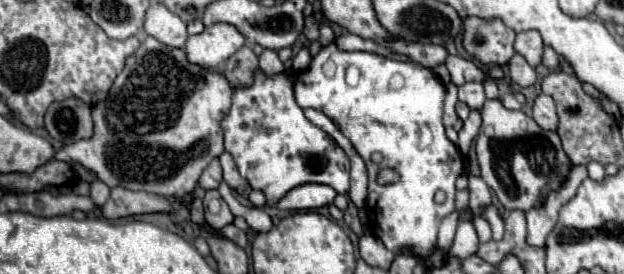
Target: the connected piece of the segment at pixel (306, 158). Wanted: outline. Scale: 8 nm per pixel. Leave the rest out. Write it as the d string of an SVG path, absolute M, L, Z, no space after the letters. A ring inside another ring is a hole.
M258 68L250 86L234 90L232 108L222 120L226 150L250 186L266 196L268 206L274 206L286 192L302 184L326 184L338 194L348 194L350 188L348 156L332 136L304 116L304 110L294 100L292 74L294 70L266 76Z

